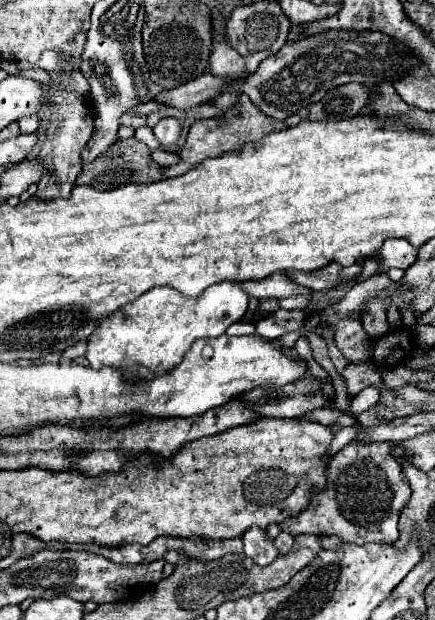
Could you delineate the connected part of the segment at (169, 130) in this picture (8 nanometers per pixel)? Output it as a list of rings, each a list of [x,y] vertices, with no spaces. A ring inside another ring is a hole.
[[[166,117],[166,119],[162,119],[152,131],[154,131],[154,135],[156,135],[156,139],[160,141],[160,145],[166,149],[166,151],[170,151],[172,147],[176,147],[176,143],[178,143],[178,139],[180,139],[180,135],[182,135],[182,121],[180,119],[176,119],[176,117]]]

